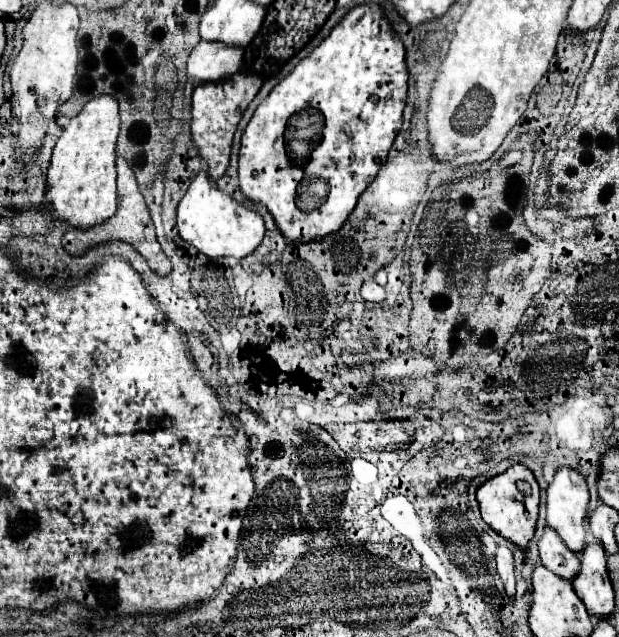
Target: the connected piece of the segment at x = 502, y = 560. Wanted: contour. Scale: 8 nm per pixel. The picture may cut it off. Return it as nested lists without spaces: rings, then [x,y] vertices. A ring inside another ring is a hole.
[[[499,545],[495,561],[497,561],[497,573],[499,573],[499,577],[505,585],[507,597],[513,599],[515,597],[515,575],[513,575],[513,555],[511,555],[511,551],[505,545]]]

